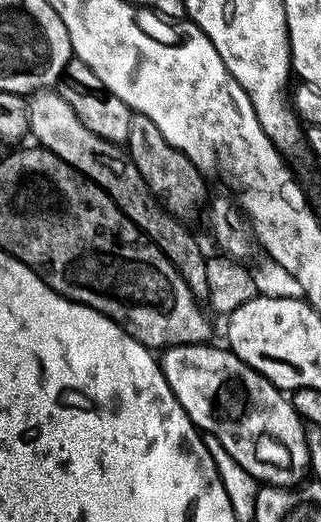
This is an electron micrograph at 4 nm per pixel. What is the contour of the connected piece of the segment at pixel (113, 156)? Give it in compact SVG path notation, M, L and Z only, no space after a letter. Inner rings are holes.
M53 88L39 89L38 92L29 94L26 106L30 124L29 136L35 137L38 140L35 142L41 148L52 151L52 155L64 159L64 163L68 163L74 169L79 169L86 176L86 180L96 182L114 200L116 207L120 207L120 211L124 211L124 215L128 215L128 219L132 219L132 223L136 223L136 227L140 227L140 231L144 235L148 235L150 240L156 243L156 247L160 247L160 251L166 253L166 258L176 266L179 275L186 280L194 296L205 299L208 295L207 254L202 253L201 243L194 238L193 231L182 222L185 220L181 216L171 213L159 201L157 195L147 187L144 175L140 175L129 152L119 142L102 139L100 135L96 135L96 131L88 131L88 127L84 127L84 123L80 121L80 115L76 115L76 111L72 111L72 103L68 103L68 99L61 97Z

